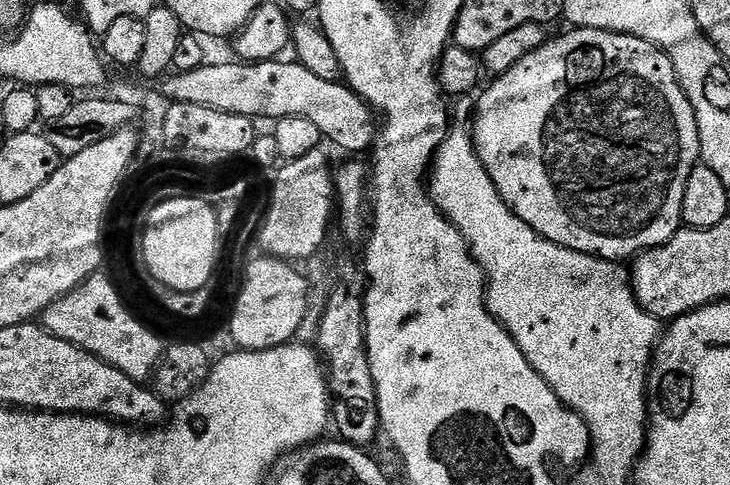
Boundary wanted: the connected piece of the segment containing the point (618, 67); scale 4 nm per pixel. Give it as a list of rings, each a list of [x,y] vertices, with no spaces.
[[[572,28],[561,36],[553,35],[545,44],[538,46],[534,54],[526,54],[522,62],[510,66],[506,74],[495,77],[492,85],[479,93],[474,113],[474,143],[482,166],[490,174],[498,194],[542,238],[558,246],[566,246],[587,256],[597,256],[600,260],[613,262],[631,261],[642,252],[662,246],[682,227],[682,194],[686,190],[686,178],[700,160],[700,135],[694,106],[686,98],[676,77],[670,58],[657,46],[642,38],[627,36],[621,32],[608,32],[597,28]]]

